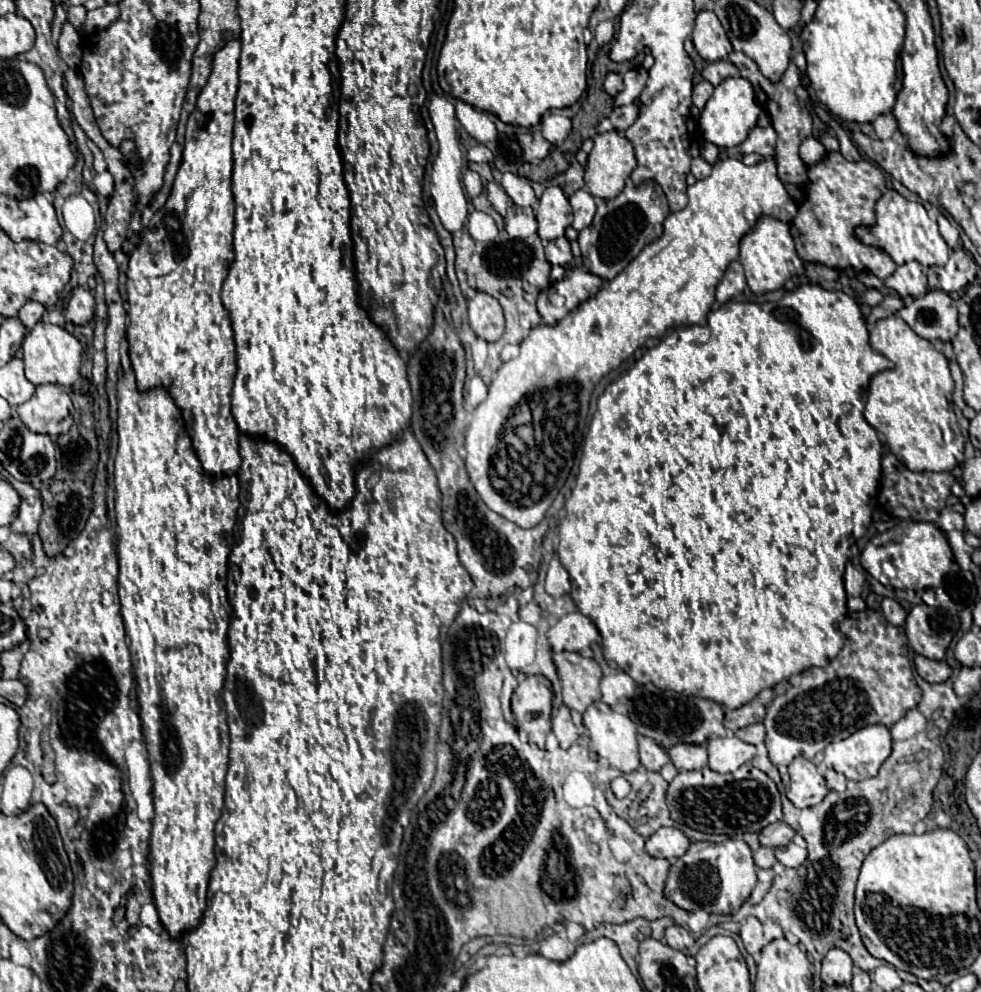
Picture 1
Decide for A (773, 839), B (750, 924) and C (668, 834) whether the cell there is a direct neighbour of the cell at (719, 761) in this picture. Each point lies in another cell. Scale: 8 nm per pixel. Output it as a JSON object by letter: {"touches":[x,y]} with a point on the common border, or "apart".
{"A":"apart","B":"apart","C":"apart"}

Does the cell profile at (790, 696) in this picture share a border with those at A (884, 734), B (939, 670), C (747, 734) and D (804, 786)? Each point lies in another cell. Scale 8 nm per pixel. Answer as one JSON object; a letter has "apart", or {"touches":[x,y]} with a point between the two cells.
{"A":{"touches":[859,729]},"B":{"touches":[912,665]},"C":{"touches":[765,730]},"D":{"touches":[798,756]}}

